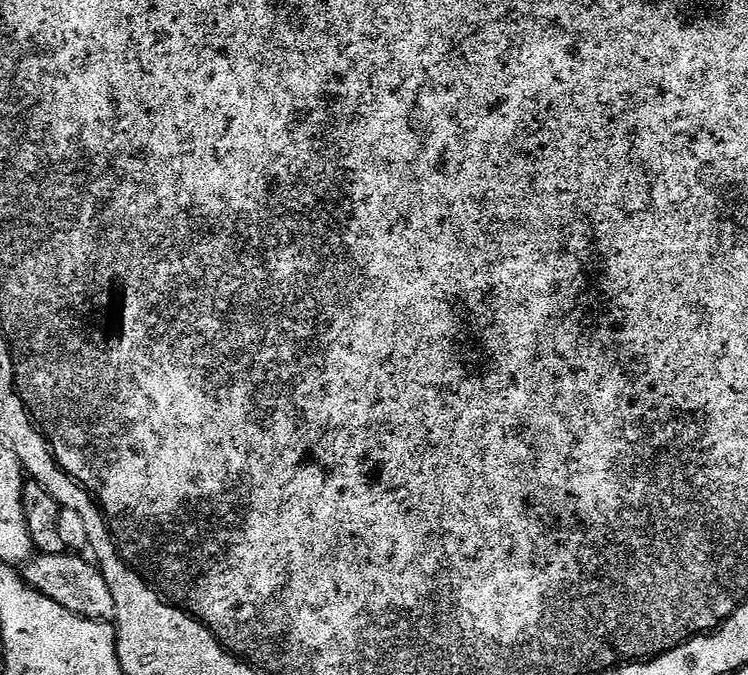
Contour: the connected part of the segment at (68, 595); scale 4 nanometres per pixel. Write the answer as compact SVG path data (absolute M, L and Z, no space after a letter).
M40 554L28 561L22 575L28 587L38 590L42 595L58 602L58 606L74 614L85 616L88 620L115 621L114 594L110 594L110 586L104 575L100 573L99 567L91 559L88 560L83 560L80 556L71 556L71 554L63 556Z

